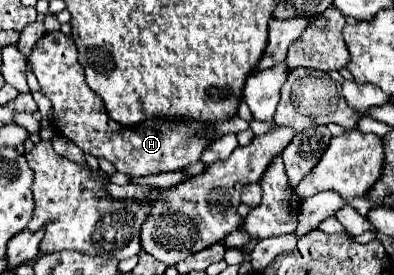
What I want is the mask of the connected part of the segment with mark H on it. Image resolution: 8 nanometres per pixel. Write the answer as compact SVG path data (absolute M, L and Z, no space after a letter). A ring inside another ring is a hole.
M62 32L44 34L34 44L30 52L30 68L42 86L42 94L46 94L52 102L52 124L58 126L58 130L68 140L78 144L84 154L110 160L118 172L130 176L150 176L168 170L184 170L190 164L198 162L202 150L210 146L210 142L214 142L214 138L206 136L210 126L194 120L184 122L168 118L148 118L136 128L114 122L106 114L102 98L94 90L90 90L84 80L84 70L78 62L74 40L70 36L64 36Z

